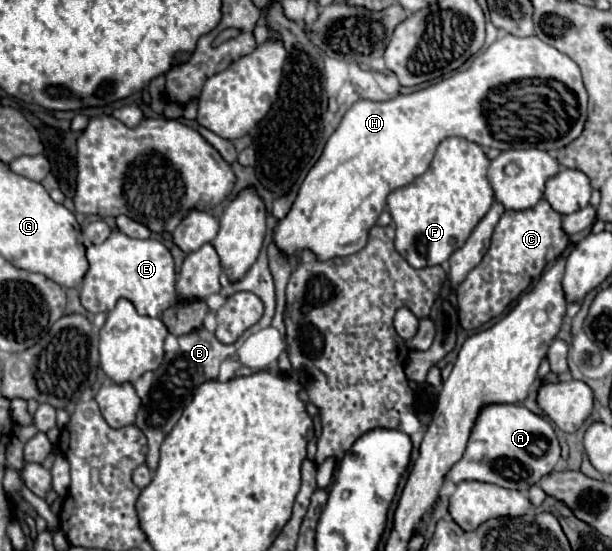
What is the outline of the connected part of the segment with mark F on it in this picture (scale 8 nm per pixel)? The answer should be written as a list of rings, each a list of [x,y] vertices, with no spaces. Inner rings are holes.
[[[445,138],[431,166],[413,184],[393,190],[387,206],[395,222],[395,248],[413,266],[425,268],[445,262],[469,238],[493,204],[493,188],[487,180],[489,158],[483,148],[465,138]]]

